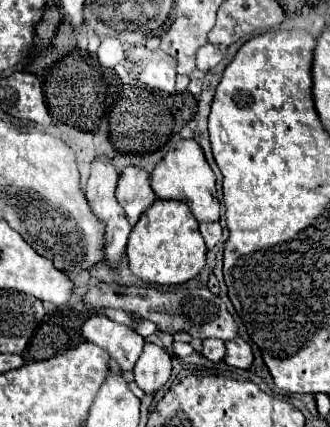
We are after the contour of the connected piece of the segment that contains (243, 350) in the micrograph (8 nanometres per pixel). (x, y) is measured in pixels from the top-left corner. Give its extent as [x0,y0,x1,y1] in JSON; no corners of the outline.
[223,337,253,369]

